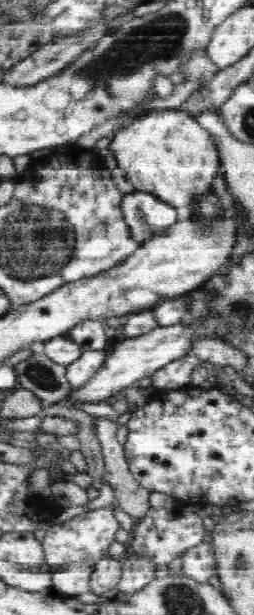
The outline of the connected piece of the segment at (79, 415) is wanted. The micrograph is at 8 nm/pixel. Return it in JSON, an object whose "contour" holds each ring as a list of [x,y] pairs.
{"contour":[[[45,402],[44,408],[39,412],[42,419],[61,418],[75,424],[79,450],[83,453],[88,464],[88,474],[92,478],[92,486],[101,487],[101,474],[103,474],[104,462],[101,454],[101,442],[97,438],[97,417],[83,410],[60,409],[57,404]]]}

